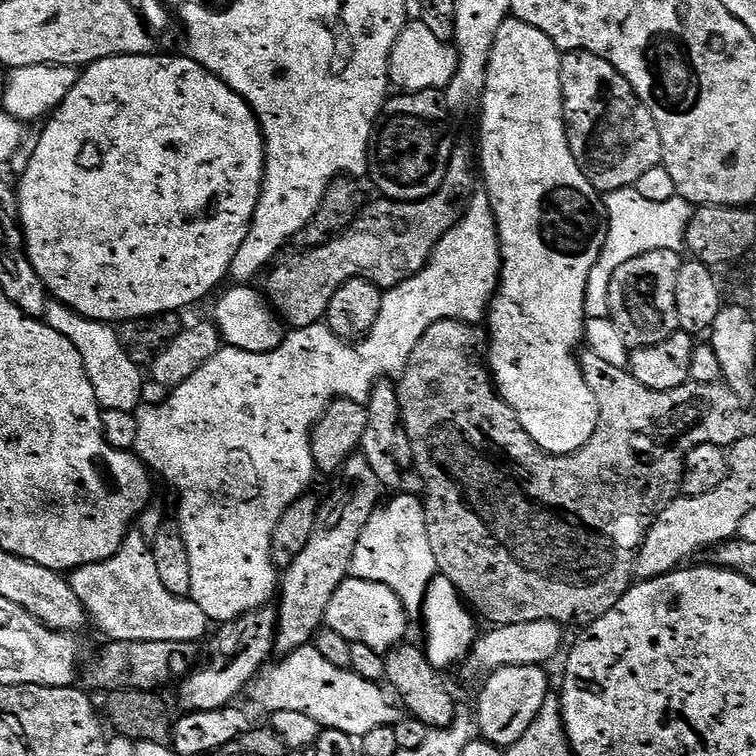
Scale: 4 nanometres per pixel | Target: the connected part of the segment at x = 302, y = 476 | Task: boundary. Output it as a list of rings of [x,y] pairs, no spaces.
[[[477,194],[473,196],[464,217],[444,235],[442,242],[438,242],[438,246],[428,260],[428,265],[418,274],[410,277],[406,282],[402,282],[398,287],[387,289],[384,292],[382,310],[378,314],[378,322],[372,327],[372,331],[359,342],[352,343],[343,336],[335,336],[327,323],[321,322],[314,326],[306,326],[305,328],[289,331],[285,335],[284,341],[272,352],[247,352],[246,350],[224,346],[221,347],[218,354],[214,354],[214,358],[210,358],[210,362],[206,362],[198,370],[194,370],[194,374],[190,374],[190,378],[186,378],[186,382],[182,382],[177,388],[171,389],[167,393],[168,401],[165,404],[144,404],[138,410],[136,407],[139,406],[140,399],[144,396],[144,380],[146,384],[146,376],[145,373],[144,376],[140,373],[143,372],[141,365],[135,364],[130,358],[130,354],[126,354],[126,350],[120,341],[120,333],[113,325],[86,318],[82,314],[75,312],[73,308],[68,308],[65,304],[59,302],[49,303],[48,309],[44,312],[43,319],[54,330],[58,330],[58,334],[70,338],[70,342],[74,342],[78,354],[82,354],[82,362],[86,366],[86,374],[90,378],[90,386],[94,386],[96,401],[100,403],[101,409],[126,410],[127,412],[134,413],[138,422],[138,442],[134,449],[135,455],[139,456],[157,477],[160,475],[170,487],[176,488],[177,494],[180,495],[180,517],[178,517],[178,523],[180,532],[184,535],[184,541],[186,542],[186,554],[190,554],[190,590],[192,591],[190,598],[195,604],[202,606],[202,614],[206,614],[209,621],[227,622],[229,620],[237,620],[240,616],[245,616],[245,614],[253,612],[256,608],[265,607],[271,601],[268,599],[271,596],[273,599],[277,595],[278,569],[272,563],[270,542],[274,534],[274,526],[278,526],[278,518],[282,518],[282,514],[286,514],[289,506],[298,497],[305,495],[311,489],[308,487],[311,486],[312,479],[317,479],[318,473],[316,471],[316,463],[314,462],[314,454],[312,453],[312,429],[316,427],[316,423],[320,420],[320,415],[327,410],[333,400],[353,400],[359,404],[364,404],[368,397],[372,395],[373,388],[381,383],[382,378],[399,377],[400,373],[404,371],[404,367],[414,350],[414,346],[418,346],[422,334],[426,334],[426,330],[430,326],[434,326],[434,322],[438,322],[439,320],[463,320],[466,324],[479,325],[485,319],[486,313],[494,297],[497,295],[501,267],[500,236],[496,232],[496,219],[492,213],[491,206],[488,205],[487,195]]]

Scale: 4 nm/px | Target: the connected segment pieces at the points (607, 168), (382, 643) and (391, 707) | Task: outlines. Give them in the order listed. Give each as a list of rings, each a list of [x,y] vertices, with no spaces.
[[[565,52],[560,57],[560,81],[564,87],[564,129],[568,131],[568,145],[574,154],[574,162],[578,162],[582,174],[586,174],[586,178],[595,186],[597,192],[607,194],[609,192],[617,192],[623,188],[633,187],[642,174],[662,164],[664,158],[662,138],[660,137],[658,126],[650,114],[650,110],[646,110],[644,103],[634,94],[630,82],[626,82],[626,78],[622,78],[620,71],[610,62],[606,62],[606,58],[602,58],[598,54],[590,54],[589,52]]]
[[[349,578],[334,590],[334,598],[326,606],[324,624],[334,630],[334,634],[342,634],[352,645],[365,644],[370,650],[384,654],[396,647],[405,639],[408,632],[410,613],[402,606],[398,594],[390,590],[390,586],[382,586],[378,582],[366,582]]]
[[[314,646],[294,650],[283,659],[281,664],[273,663],[267,671],[257,675],[251,685],[250,693],[265,708],[265,713],[295,710],[297,714],[314,718],[321,729],[342,730],[353,738],[370,734],[370,730],[378,726],[395,725],[401,719],[397,701],[387,691],[384,693],[380,684],[370,682],[347,668],[334,666],[334,662],[326,662]]]

